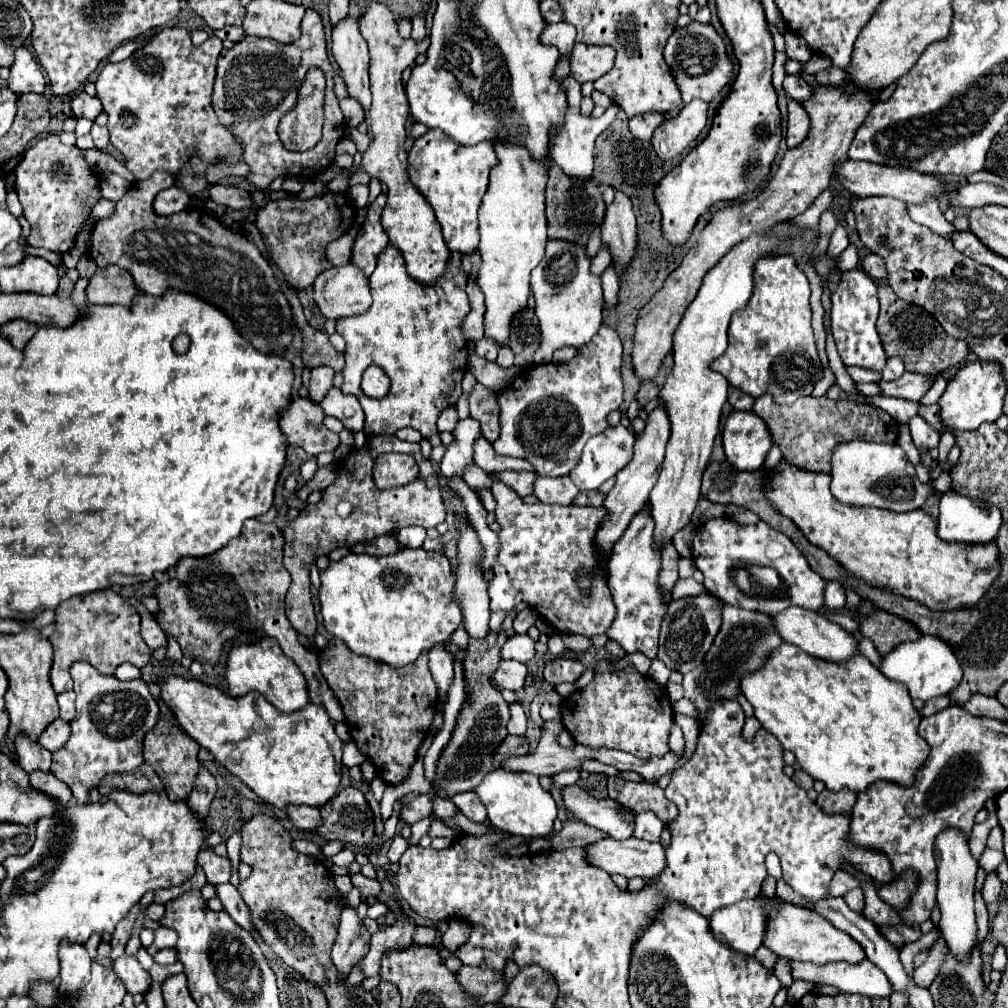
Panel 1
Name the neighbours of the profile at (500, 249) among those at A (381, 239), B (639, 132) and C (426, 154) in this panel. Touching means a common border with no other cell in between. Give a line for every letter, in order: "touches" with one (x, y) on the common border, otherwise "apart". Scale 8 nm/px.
A: apart
B: apart
C: touches (483, 196)

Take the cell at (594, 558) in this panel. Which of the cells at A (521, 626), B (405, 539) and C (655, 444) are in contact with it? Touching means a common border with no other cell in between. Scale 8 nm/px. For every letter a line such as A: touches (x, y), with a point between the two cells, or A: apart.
A: touches (534, 610)
B: apart
C: touches (599, 530)

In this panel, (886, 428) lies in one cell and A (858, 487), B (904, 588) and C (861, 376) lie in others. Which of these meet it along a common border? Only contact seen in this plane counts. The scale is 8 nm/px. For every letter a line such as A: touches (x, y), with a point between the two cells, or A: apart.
A: touches (852, 439)
B: touches (803, 468)
C: apart

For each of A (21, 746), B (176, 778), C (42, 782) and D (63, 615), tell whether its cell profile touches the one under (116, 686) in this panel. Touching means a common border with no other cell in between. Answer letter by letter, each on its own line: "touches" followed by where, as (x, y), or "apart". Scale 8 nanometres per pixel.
A: touches (50, 763)
B: touches (144, 739)
C: touches (63, 782)
D: touches (90, 664)

